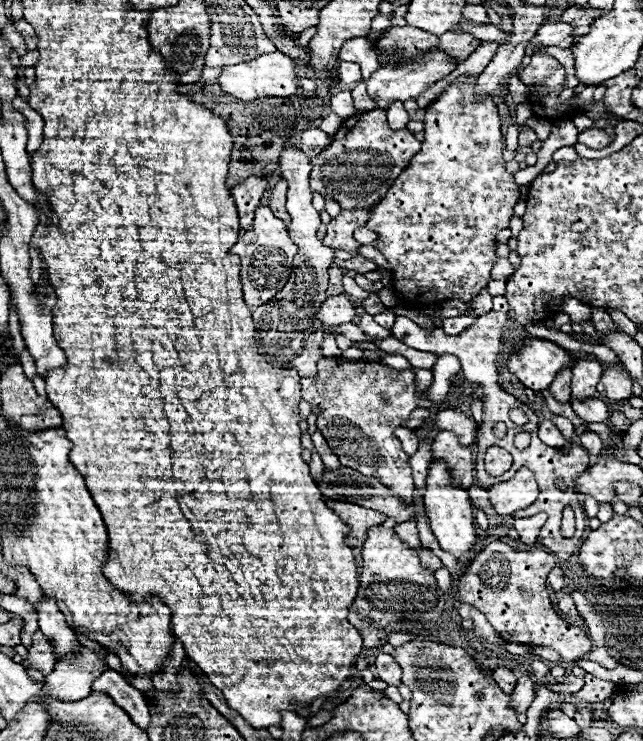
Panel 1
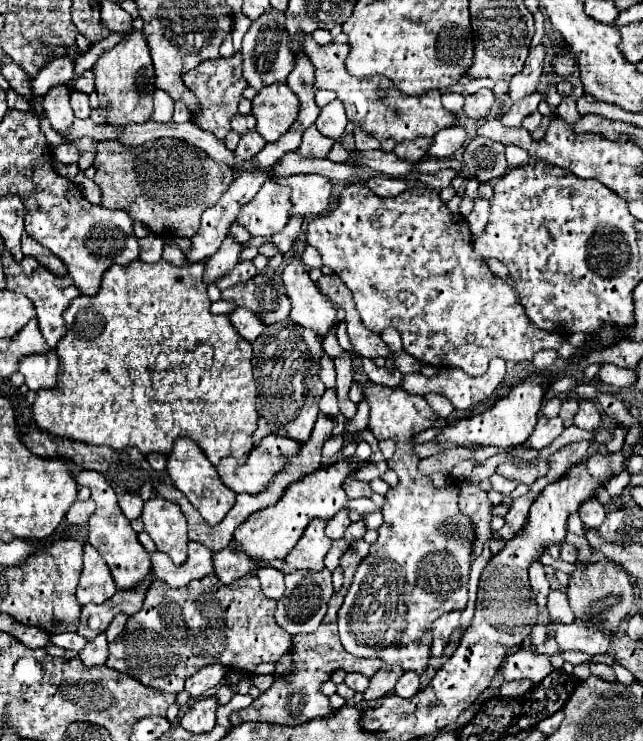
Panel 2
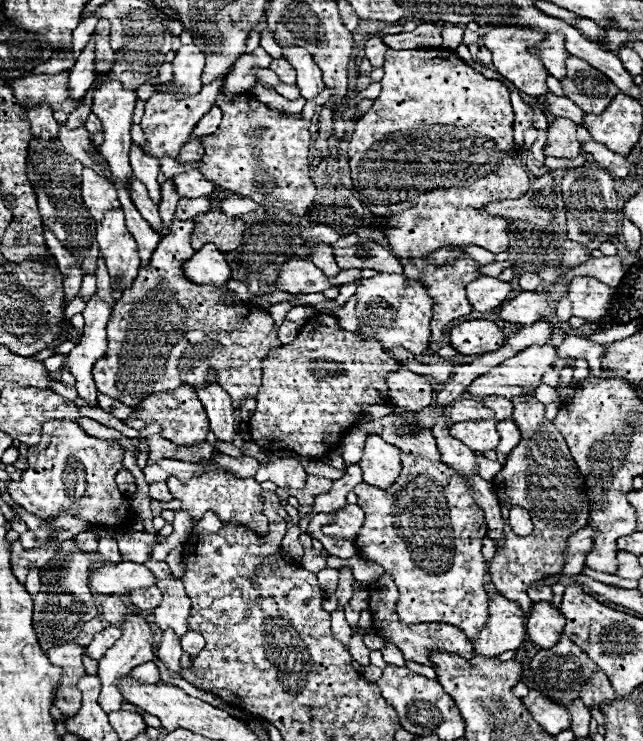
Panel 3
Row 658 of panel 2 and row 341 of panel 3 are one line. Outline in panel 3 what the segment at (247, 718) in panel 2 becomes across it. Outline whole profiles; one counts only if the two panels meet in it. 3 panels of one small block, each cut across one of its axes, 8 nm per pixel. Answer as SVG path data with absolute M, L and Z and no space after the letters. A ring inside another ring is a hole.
M308 322L294 342L272 348L272 352L264 358L262 386L256 396L258 408L250 418L250 436L268 452L292 450L300 456L322 456L336 448L338 438L344 436L348 426L354 424L366 406L388 402L386 376L400 366L400 362L392 360L382 350L378 340L362 338L357 332L346 332L338 326L338 322L332 322L332 328L326 326L326 322Z

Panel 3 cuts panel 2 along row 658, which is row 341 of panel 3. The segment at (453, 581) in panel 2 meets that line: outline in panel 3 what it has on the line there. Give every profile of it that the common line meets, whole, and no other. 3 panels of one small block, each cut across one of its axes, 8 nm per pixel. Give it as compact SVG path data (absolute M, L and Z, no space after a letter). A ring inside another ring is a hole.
M380 272L374 278L362 280L356 290L358 306L356 316L360 318L358 332L362 336L374 334L382 342L382 348L402 346L412 354L422 354L430 342L430 320L434 300L428 296L428 290L418 280L408 280L404 274Z

